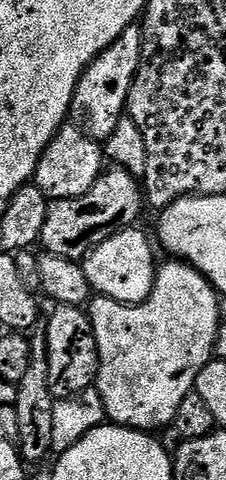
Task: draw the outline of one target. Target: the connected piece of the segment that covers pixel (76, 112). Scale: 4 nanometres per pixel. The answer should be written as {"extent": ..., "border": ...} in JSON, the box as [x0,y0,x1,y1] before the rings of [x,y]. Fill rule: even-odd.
{"extent":[70,23,144,142],"border":[[[139,23],[131,24],[90,66],[80,75],[80,81],[72,95],[70,123],[82,130],[86,138],[103,142],[110,138],[114,126],[126,115],[128,95],[132,89],[132,79],[138,74],[138,66],[142,58],[142,42],[144,34]]]}

